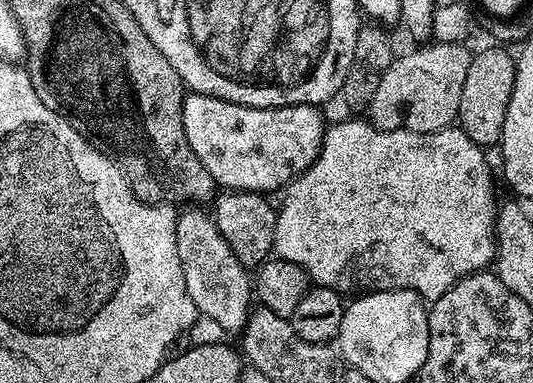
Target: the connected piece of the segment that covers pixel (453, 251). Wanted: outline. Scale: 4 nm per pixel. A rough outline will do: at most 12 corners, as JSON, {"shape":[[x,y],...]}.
{"shape":[[329,124],[279,260],[434,302],[487,270],[498,200],[459,127]]}

